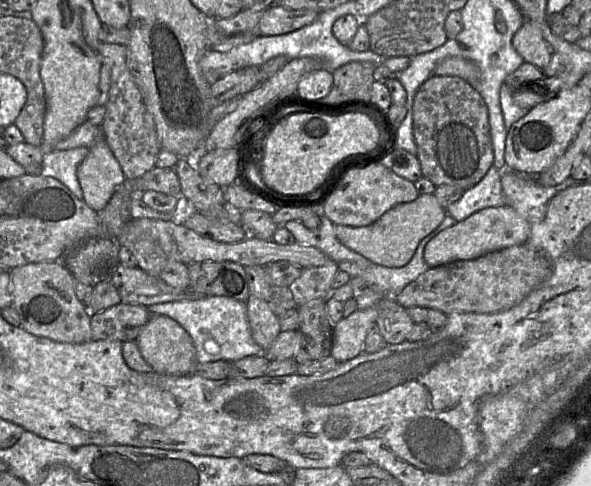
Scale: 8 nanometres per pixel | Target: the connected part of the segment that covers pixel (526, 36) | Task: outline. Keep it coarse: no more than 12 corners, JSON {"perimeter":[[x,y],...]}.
{"perimeter":[[535,22],[513,38],[516,51],[542,71],[554,52]]}

